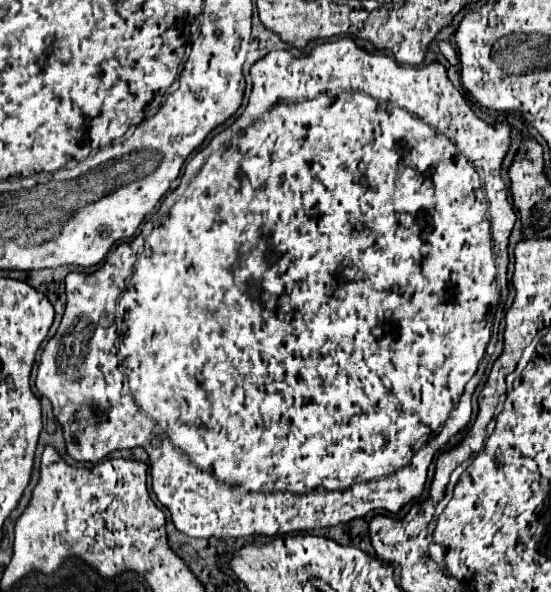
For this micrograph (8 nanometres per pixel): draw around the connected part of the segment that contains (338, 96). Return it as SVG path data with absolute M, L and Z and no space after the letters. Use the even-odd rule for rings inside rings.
M340 38L340 40L332 40L332 42L326 42L326 44L320 44L312 50L310 56L304 56L304 58L294 58L290 52L286 50L276 50L276 52L270 52L268 56L264 56L262 60L258 60L252 70L252 94L250 94L250 102L248 106L244 108L244 112L238 116L238 120L228 128L224 130L222 134L216 134L212 138L212 142L200 150L186 166L182 178L180 178L180 186L168 194L162 202L162 206L158 208L156 214L150 216L150 220L142 226L140 230L140 236L136 236L134 240L130 242L122 242L118 244L106 258L106 262L98 268L98 272L92 272L92 274L84 274L84 272L72 272L66 276L66 296L68 296L68 304L66 304L66 312L64 312L64 318L62 318L62 324L56 332L56 336L44 346L42 350L42 358L40 358L40 368L38 368L38 378L36 378L36 388L40 390L40 394L44 394L50 402L52 402L52 412L58 420L58 424L62 426L64 430L64 440L66 440L66 452L70 458L74 458L76 462L90 462L90 464L96 464L100 462L102 458L108 456L108 452L114 452L114 450L120 450L120 448L134 448L134 446L142 446L148 456L150 456L150 466L152 466L152 490L156 494L156 498L170 510L170 516L172 516L172 522L174 526L188 534L188 536L194 536L194 538L240 538L240 536L282 536L282 534L292 534L292 532L308 532L308 530L314 530L314 528L324 528L324 526L336 526L336 524L342 524L342 522L350 522L354 518L362 518L366 516L368 512L372 510L388 510L392 514L398 514L410 500L414 498L420 498L422 492L424 492L424 484L426 484L426 476L428 476L428 466L432 464L436 452L448 444L456 434L460 434L468 422L472 413L471 399L473 392L477 385L481 382L483 374L490 361L491 354L495 349L491 346L495 346L498 341L498 332L501 319L504 317L504 310L496 312L496 306L500 302L500 290L507 295L509 288L509 281L507 279L508 270L508 238L510 238L510 232L516 224L516 212L512 208L512 204L508 202L508 192L506 192L506 184L500 176L500 170L502 170L502 162L504 162L504 156L508 154L508 148L510 148L510 124L500 124L498 128L494 126L488 126L484 124L474 112L472 108L468 106L466 98L454 88L454 84L448 80L446 76L446 68L438 62L434 64L428 64L428 66L400 66L396 64L396 60L392 60L390 56L386 54L380 54L380 52L374 52L374 54L368 54L366 50L358 48L354 40L350 38ZM248 110L262 110L258 112L258 118L252 120L252 124L248 124ZM116 316L120 316L120 324L124 328L124 344L120 344L120 326L116 324ZM118 344L120 344L120 352L124 352L124 366L118 364Z

